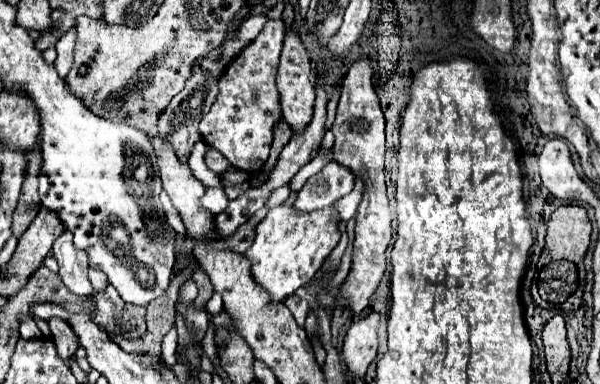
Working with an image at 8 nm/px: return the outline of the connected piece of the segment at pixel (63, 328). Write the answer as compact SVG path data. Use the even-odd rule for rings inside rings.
M50 319L48 325L50 325L50 331L52 331L52 339L54 339L54 343L56 343L56 351L58 351L60 359L68 365L70 357L72 357L72 355L76 353L76 349L78 349L78 339L76 339L76 335L72 333L70 325L68 325L66 321L62 321L62 319Z

